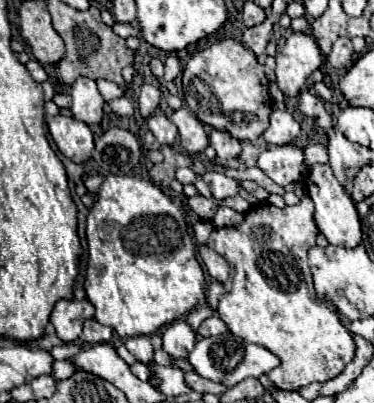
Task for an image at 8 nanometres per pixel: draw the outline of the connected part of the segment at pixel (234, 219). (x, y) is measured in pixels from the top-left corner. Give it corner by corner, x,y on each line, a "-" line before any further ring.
220,205
212,223
214,223
214,227
228,227
228,225
238,225
242,221
242,217
244,217
244,213
236,213
232,209
222,209
222,205

